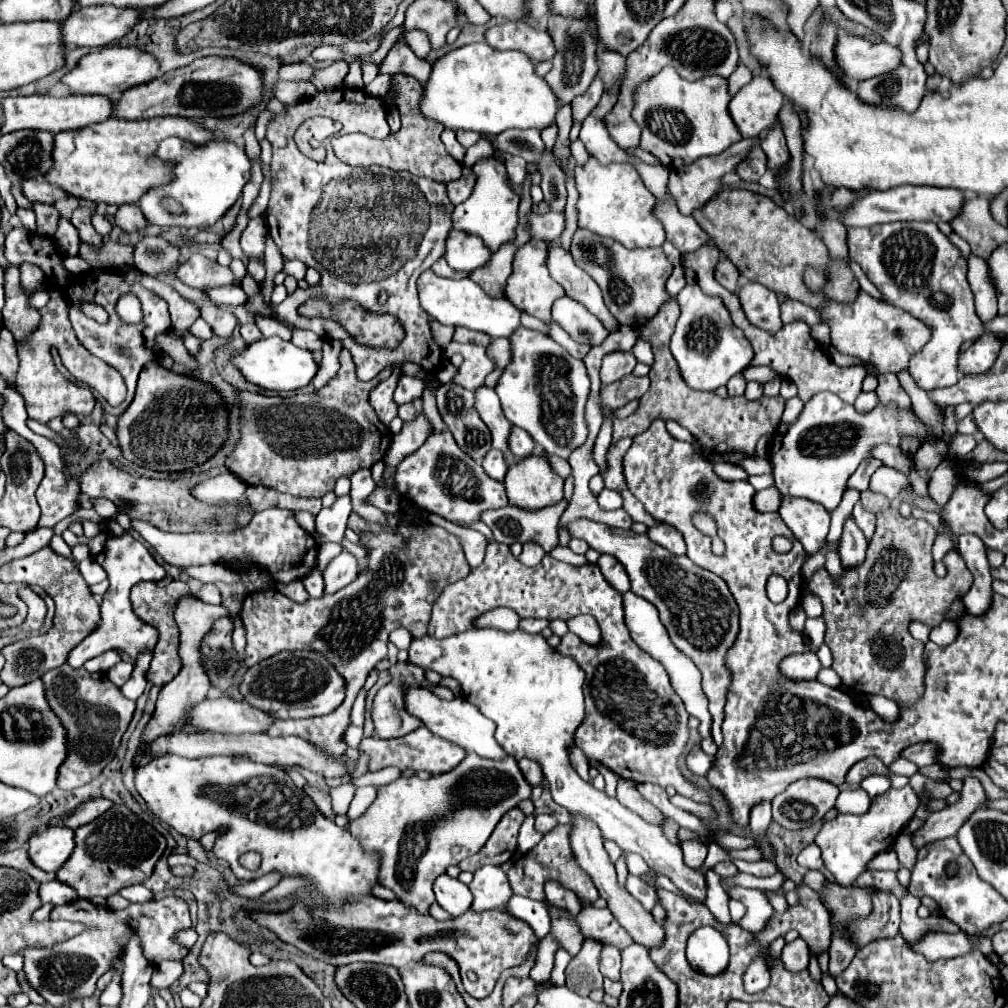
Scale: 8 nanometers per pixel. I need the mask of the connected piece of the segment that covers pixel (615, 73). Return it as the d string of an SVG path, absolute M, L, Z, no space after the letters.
M599 50L599 76L605 82L605 88L611 88L617 78L623 80L625 74L625 58L615 52Z

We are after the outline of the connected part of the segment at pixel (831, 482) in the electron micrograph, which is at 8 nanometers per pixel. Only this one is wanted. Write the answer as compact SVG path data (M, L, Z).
M819 392L805 404L799 420L787 428L787 434L773 444L769 462L773 466L775 486L783 496L803 496L833 512L841 502L843 484L863 460L873 458L873 448L877 444L899 448L903 438L915 438L919 444L937 440L933 426L925 424L913 408L879 402L871 412L859 414L835 394Z

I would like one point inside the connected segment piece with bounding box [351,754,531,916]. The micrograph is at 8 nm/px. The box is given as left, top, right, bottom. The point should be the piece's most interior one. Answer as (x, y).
(418, 827)

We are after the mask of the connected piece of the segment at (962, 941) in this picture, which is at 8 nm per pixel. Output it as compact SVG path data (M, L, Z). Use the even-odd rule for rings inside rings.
M931 932L923 940L911 946L915 952L921 952L927 960L939 960L939 958L957 958L965 956L973 950L979 950L983 956L993 954L991 938L981 936L977 942L973 942L965 932L947 934L947 932Z

